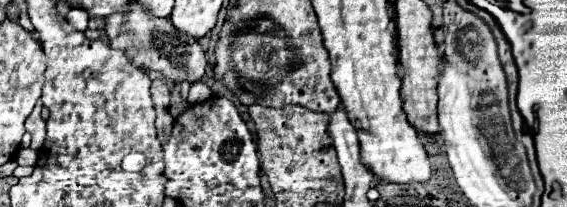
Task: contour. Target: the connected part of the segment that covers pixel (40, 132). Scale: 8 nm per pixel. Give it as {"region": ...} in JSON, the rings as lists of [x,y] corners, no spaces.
{"region":[[[37,106],[37,108],[27,116],[27,120],[25,120],[25,130],[33,136],[30,145],[33,150],[39,150],[39,148],[43,147],[43,142],[45,142],[45,120],[41,118],[41,110],[39,110],[39,108],[41,108],[41,106]]]}

